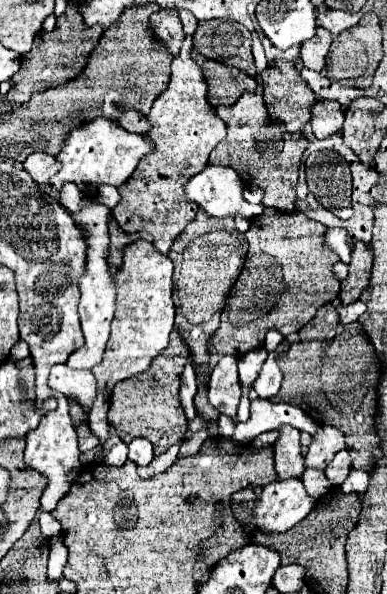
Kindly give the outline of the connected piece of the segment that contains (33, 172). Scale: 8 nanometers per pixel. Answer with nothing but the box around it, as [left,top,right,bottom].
[22,153,60,185]

